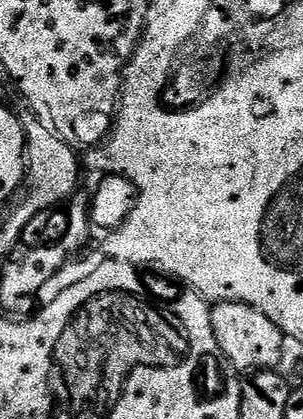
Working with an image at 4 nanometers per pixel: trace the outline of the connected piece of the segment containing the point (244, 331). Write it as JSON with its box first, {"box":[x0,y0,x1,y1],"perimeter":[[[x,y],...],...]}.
{"box":[211,302,286,374],"perimeter":[[[216,302],[211,309],[214,338],[218,338],[220,354],[237,373],[251,374],[281,367],[279,364],[284,356],[286,337],[277,324],[266,318],[266,314],[250,304],[238,302]]]}

